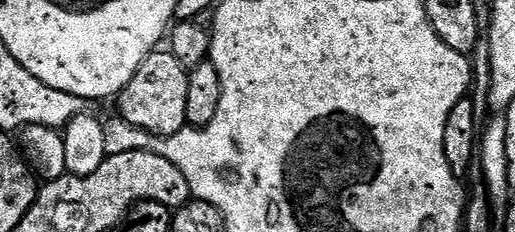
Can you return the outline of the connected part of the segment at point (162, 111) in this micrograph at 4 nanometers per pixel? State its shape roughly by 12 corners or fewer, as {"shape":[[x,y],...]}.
{"shape":[[152,52],[116,97],[121,119],[153,136],[186,127],[186,68]]}

